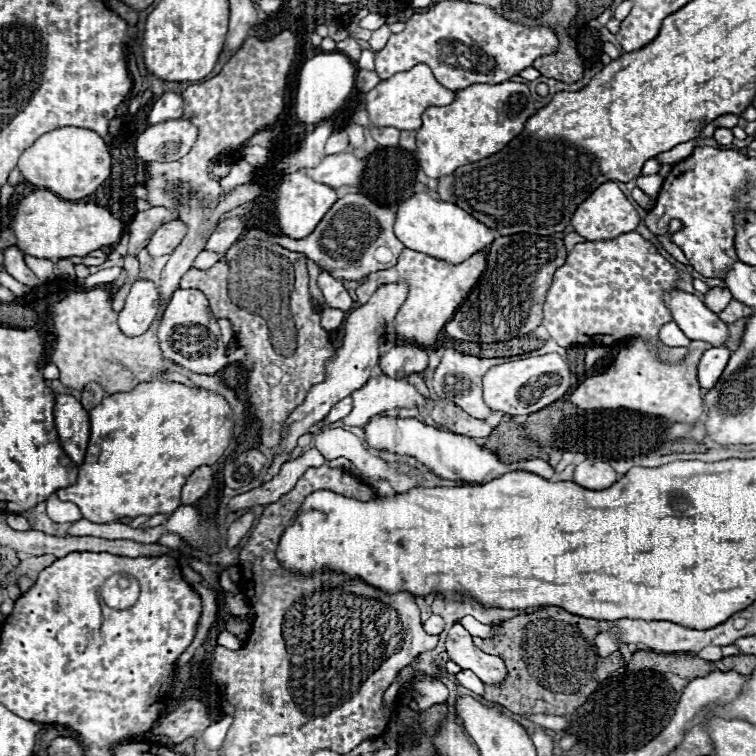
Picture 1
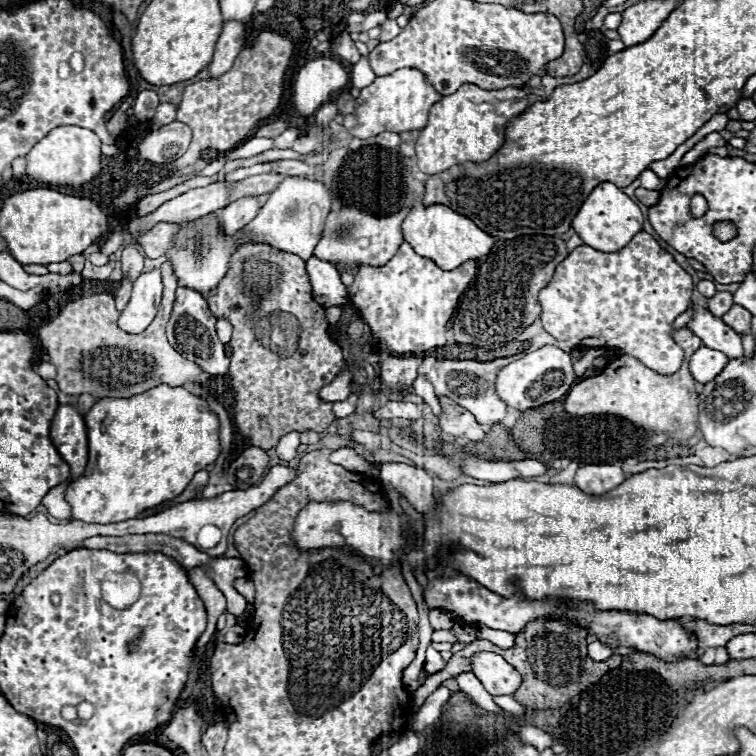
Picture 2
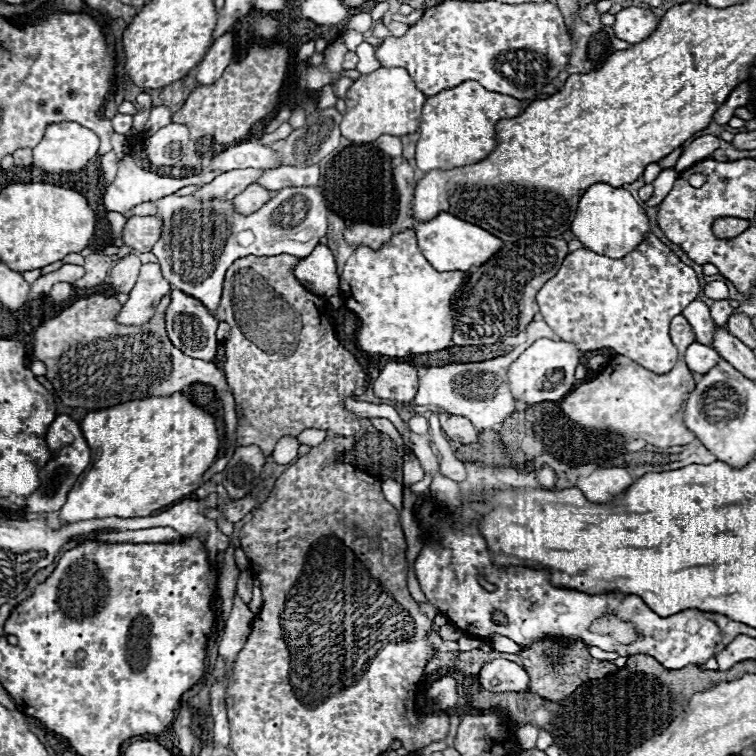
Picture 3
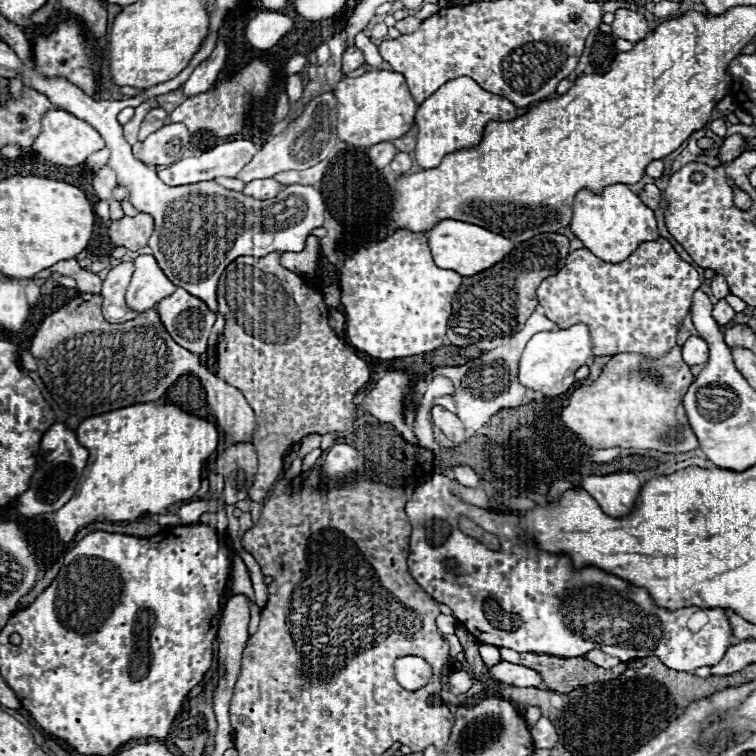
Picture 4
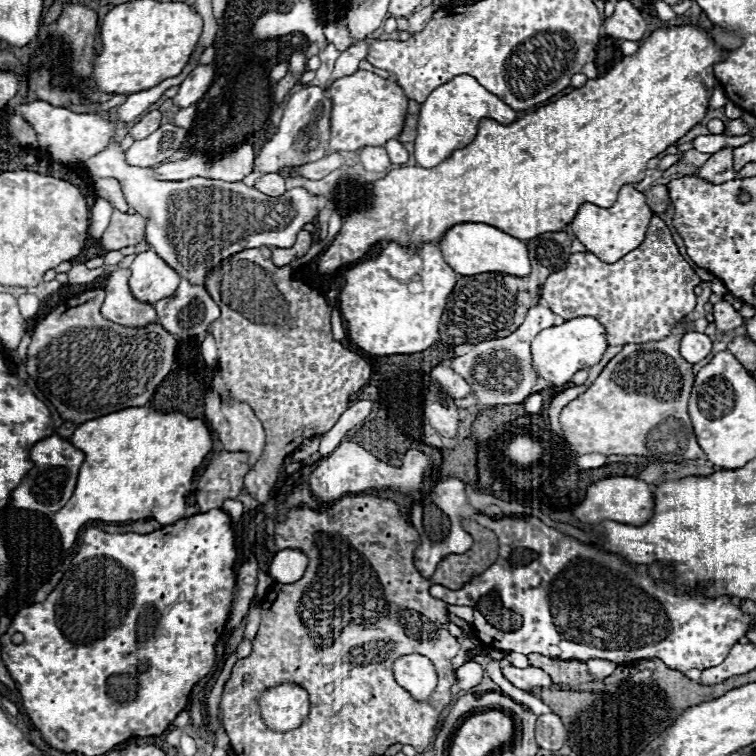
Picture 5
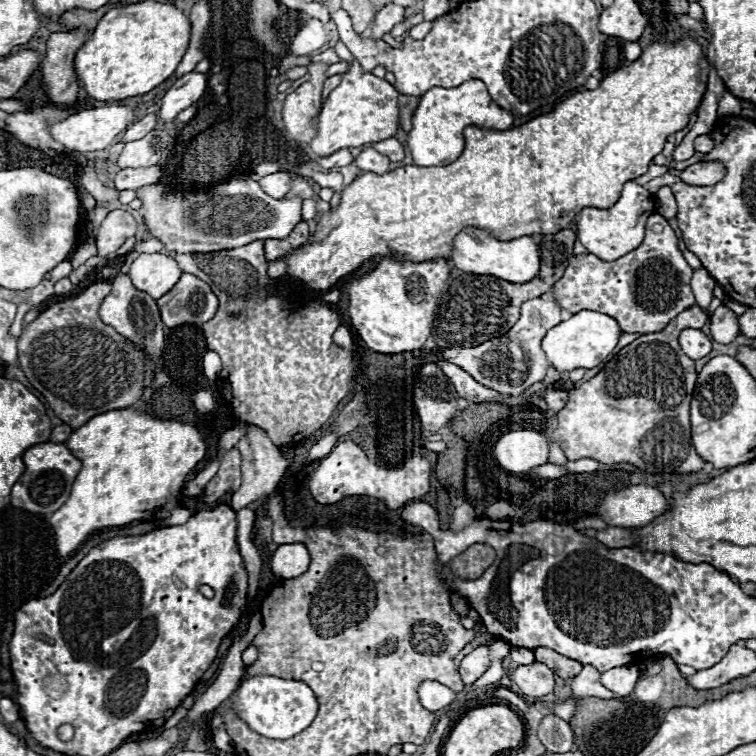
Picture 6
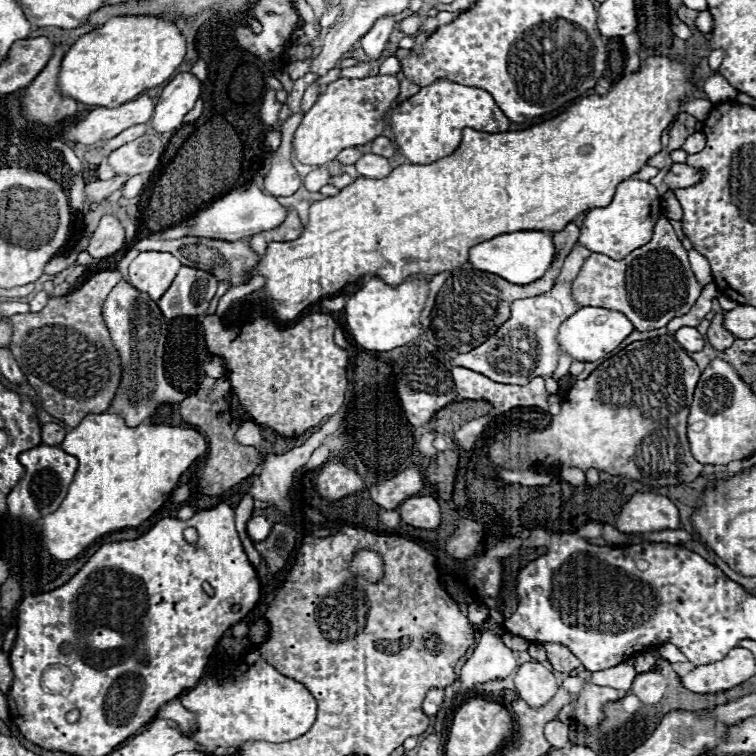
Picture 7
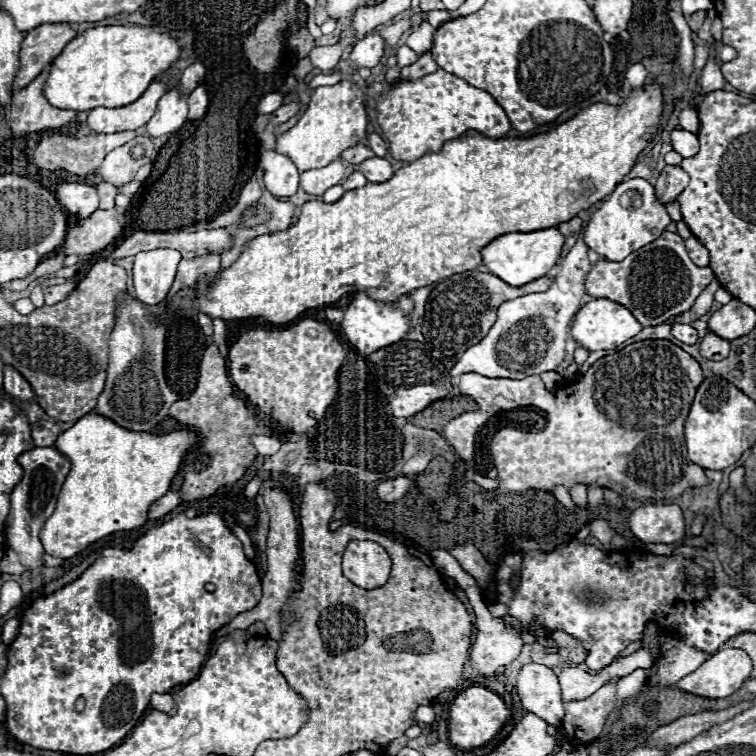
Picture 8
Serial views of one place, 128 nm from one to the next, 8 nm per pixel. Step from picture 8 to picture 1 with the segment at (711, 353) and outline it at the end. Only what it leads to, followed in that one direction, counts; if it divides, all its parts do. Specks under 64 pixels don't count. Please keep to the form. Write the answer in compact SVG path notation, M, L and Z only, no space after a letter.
M712 288L708 294L706 294L706 298L704 298L704 304L712 310L712 312L722 312L726 306L728 306L728 302L732 300L732 294L730 294L730 290L728 288Z

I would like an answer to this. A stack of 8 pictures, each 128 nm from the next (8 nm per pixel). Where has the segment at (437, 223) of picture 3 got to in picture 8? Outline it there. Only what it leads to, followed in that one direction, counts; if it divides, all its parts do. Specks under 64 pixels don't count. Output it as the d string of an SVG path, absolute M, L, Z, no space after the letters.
M558 228L502 234L496 240L492 240L486 248L482 248L482 264L488 266L492 274L500 276L510 286L524 286L532 280L542 278L552 266L560 262L562 246L564 246L564 236Z

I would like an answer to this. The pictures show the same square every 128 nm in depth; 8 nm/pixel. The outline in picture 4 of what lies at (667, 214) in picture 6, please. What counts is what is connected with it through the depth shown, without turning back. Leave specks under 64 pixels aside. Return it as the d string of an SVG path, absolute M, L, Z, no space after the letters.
M646 184L644 190L640 192L640 198L642 198L642 202L646 206L650 206L652 210L656 210L658 204L660 204L660 190L654 184Z

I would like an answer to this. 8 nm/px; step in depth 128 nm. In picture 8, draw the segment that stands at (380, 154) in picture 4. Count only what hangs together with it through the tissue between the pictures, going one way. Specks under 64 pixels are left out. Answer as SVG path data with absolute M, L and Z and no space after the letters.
M370 158L362 162L360 172L368 178L368 182L386 182L394 174L392 164L384 158Z

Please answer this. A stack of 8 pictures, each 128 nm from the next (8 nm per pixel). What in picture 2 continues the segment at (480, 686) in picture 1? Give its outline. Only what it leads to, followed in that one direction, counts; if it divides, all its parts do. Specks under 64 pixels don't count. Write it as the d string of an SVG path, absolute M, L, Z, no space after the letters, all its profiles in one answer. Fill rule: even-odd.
M430 644L426 650L424 670L429 674L434 674L443 670L445 666L446 662L444 662L441 654ZM495 696L493 697L495 703L503 710L513 714L522 716L526 714L526 708L517 702L512 696Z

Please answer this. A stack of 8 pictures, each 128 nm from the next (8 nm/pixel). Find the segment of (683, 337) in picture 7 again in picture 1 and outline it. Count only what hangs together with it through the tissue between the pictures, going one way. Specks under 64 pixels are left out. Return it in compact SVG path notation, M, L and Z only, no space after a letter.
M708 348L698 362L698 382L702 388L710 390L718 378L722 376L722 368L726 368L726 360L730 358L728 348Z

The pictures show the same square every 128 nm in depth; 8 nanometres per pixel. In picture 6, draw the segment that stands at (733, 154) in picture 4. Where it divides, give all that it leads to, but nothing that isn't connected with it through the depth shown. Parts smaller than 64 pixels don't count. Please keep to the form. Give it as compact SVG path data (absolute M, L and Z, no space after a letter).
M698 162L682 170L678 176L684 184L694 184L694 186L710 186L722 180L726 168L720 162Z

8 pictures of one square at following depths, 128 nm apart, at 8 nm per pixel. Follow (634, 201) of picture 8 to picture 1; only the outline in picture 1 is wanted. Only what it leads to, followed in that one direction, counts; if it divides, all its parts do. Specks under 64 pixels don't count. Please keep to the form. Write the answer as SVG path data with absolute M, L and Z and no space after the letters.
M604 182L598 186L574 212L572 216L572 226L574 232L586 238L588 242L598 242L598 240L614 240L622 234L634 232L636 226L640 224L640 216L632 202L626 198L626 194L616 186L616 182Z

